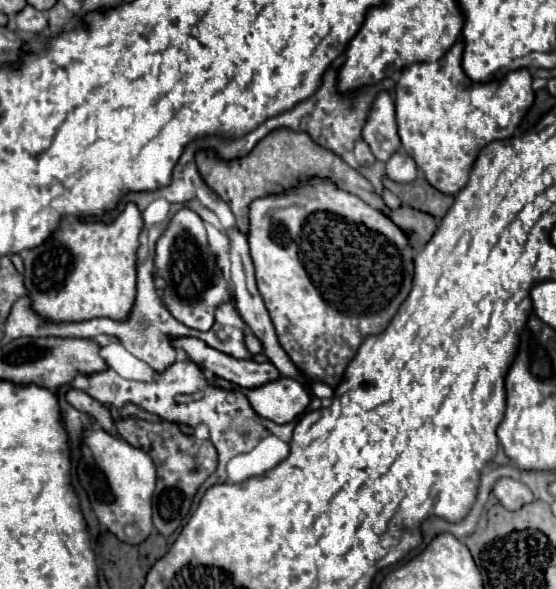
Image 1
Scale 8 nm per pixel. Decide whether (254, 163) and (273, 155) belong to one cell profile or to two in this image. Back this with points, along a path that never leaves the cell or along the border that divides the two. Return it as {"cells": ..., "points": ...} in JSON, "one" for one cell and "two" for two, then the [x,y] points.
{"cells":"one","points":[[263,160]]}

